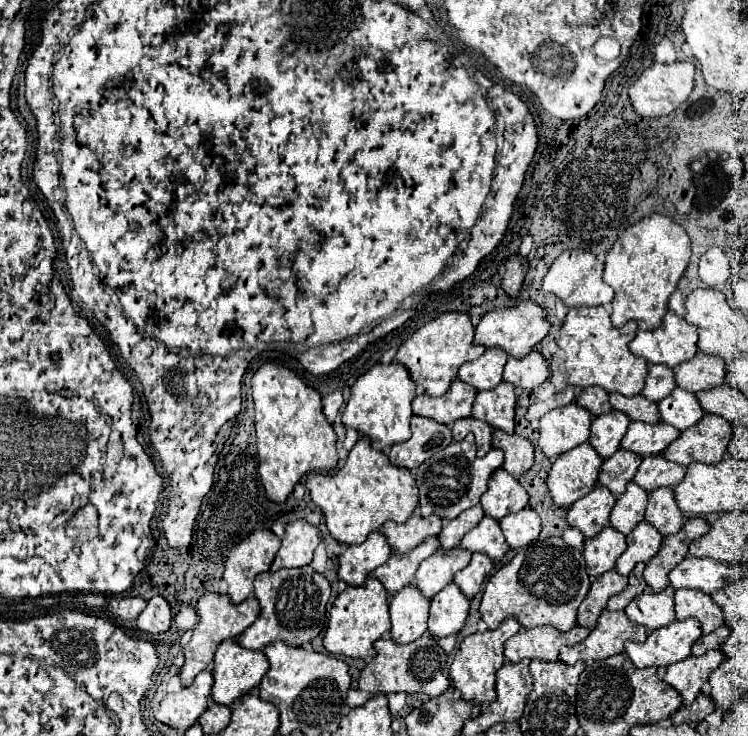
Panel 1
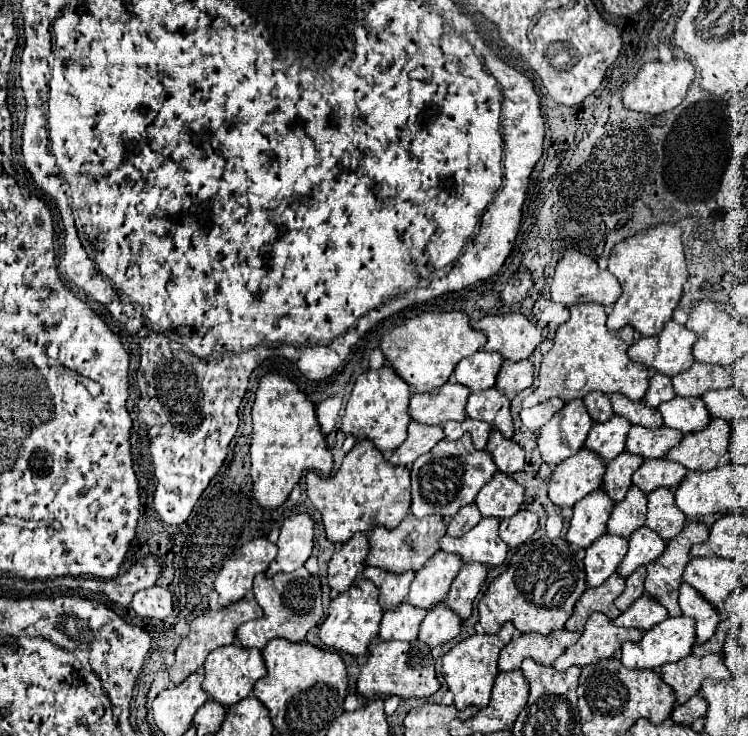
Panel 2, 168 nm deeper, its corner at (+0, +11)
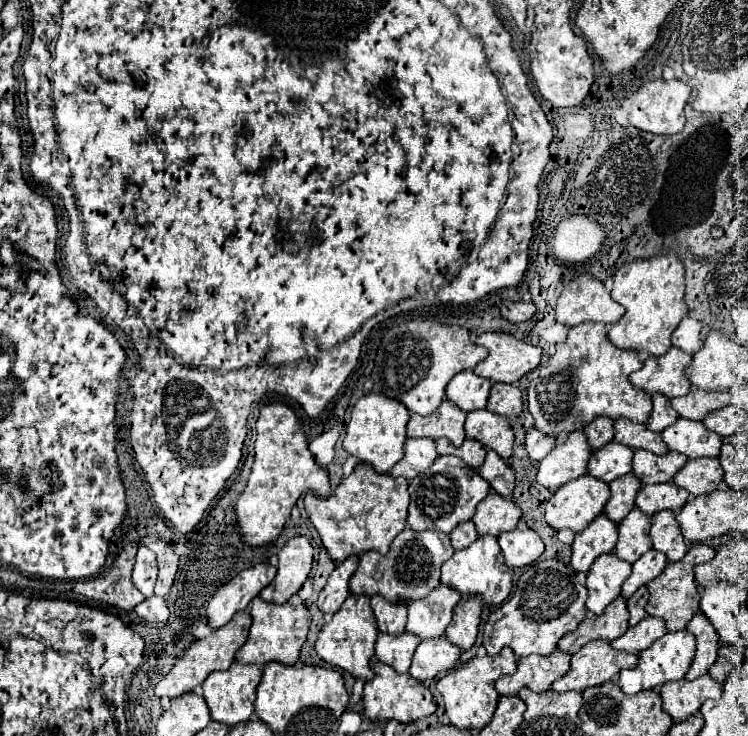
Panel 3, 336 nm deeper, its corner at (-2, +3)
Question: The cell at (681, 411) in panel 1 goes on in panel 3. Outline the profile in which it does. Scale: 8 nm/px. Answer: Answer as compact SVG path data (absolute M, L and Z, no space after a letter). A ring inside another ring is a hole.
M680 417L676 423L662 431L662 437L672 451L684 453L688 459L694 457L716 457L720 453L722 437L704 427L702 421Z

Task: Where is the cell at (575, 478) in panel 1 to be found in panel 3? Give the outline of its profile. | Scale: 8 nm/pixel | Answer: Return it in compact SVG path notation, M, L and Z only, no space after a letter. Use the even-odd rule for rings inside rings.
M584 473L578 479L564 483L546 505L546 521L554 529L568 527L574 533L582 531L596 515L604 511L610 497L608 483Z

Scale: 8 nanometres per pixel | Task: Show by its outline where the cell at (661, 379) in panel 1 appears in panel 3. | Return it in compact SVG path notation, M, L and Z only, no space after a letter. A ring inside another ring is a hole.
M662 393L652 395L652 413L648 419L648 429L652 431L664 431L664 427L672 425L678 419L678 413L670 407L670 399L664 397Z

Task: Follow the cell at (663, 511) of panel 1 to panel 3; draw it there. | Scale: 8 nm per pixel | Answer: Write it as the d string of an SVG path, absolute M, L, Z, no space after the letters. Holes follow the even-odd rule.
M662 509L662 511L654 513L650 517L650 521L652 521L652 527L650 527L652 545L658 551L662 551L668 557L668 561L680 561L686 555L688 545L684 543L684 537L682 537L680 525L674 517L674 511Z

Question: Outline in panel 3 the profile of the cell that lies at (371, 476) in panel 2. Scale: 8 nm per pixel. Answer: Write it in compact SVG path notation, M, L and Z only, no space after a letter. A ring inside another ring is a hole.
M360 463L344 477L330 497L318 497L314 493L304 495L304 509L332 561L344 561L350 555L362 555L370 549L386 555L394 537L406 527L408 503L408 481L404 477L394 479L388 473L378 473L368 463Z

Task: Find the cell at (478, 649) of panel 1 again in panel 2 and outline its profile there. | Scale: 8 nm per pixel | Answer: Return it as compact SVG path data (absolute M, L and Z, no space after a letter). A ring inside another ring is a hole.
M504 623L500 633L496 635L472 635L460 643L456 643L444 657L442 657L442 671L448 689L454 693L454 707L466 709L474 705L476 709L484 709L490 703L490 691L494 685L494 679L498 675L498 655L504 645L516 635L516 629L512 623Z

